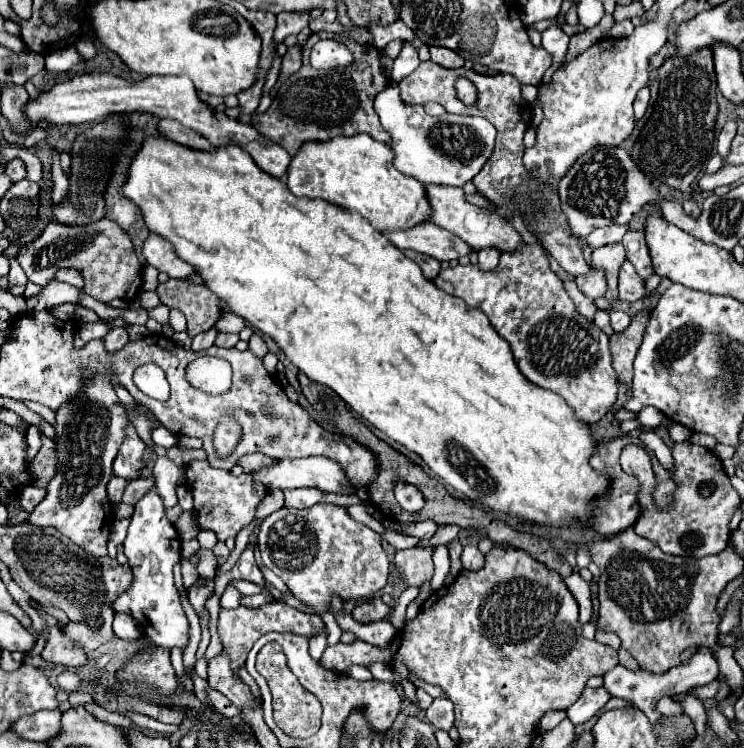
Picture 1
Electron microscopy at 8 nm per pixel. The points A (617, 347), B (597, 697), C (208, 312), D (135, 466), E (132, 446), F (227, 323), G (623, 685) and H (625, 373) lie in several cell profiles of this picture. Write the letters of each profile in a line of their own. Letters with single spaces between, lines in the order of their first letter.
A H
B
C
D E
F
G

